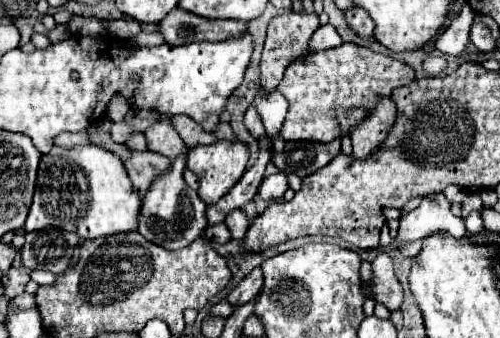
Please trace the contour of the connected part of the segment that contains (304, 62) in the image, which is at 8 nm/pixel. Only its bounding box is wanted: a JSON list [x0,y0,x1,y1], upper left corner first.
[277,43,415,143]

